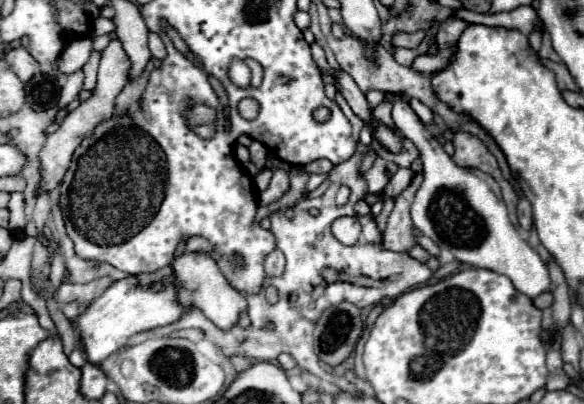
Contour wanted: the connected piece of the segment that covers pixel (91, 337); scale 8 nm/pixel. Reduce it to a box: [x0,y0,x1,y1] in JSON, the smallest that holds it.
[73,276,189,364]

